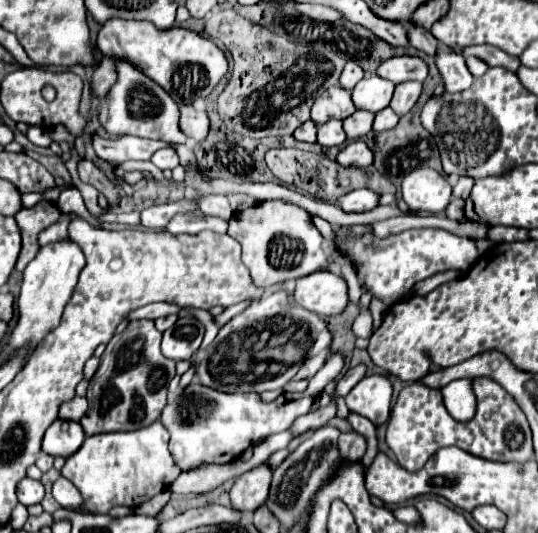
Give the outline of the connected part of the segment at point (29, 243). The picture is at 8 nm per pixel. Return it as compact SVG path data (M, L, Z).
M46 202L46 206L32 206L22 208L16 212L16 222L22 232L22 252L16 264L16 270L24 270L26 264L36 256L38 252L38 232L54 224L62 216L60 208L54 202Z

